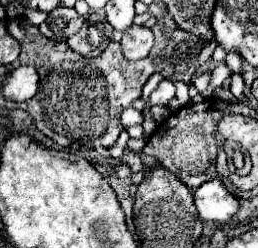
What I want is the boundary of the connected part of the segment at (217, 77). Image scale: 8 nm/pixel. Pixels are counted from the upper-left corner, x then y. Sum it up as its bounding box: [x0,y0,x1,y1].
[202,63,232,97]

